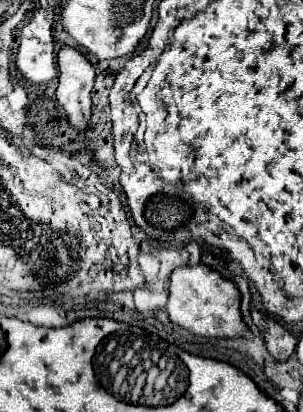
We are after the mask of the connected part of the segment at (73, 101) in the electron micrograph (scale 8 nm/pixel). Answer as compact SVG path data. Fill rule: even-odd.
M61 46L57 52L57 70L59 70L57 100L67 112L71 126L85 130L91 118L91 88L95 68L75 48Z

